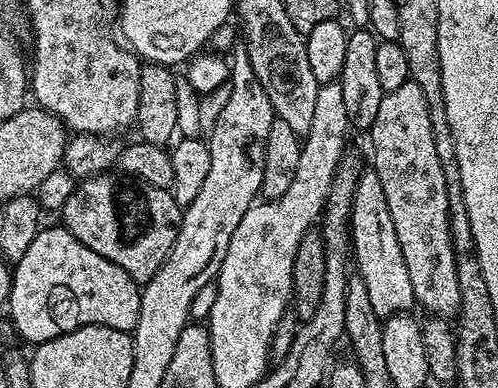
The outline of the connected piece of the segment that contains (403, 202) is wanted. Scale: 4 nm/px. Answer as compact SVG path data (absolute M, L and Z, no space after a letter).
M409 80L385 93L367 136L373 143L371 171L379 174L379 182L383 182L391 222L395 222L395 234L399 237L399 250L403 250L403 262L407 262L414 301L422 304L426 313L456 317L461 303L457 255L449 229L447 182L435 150L427 97L415 81Z

